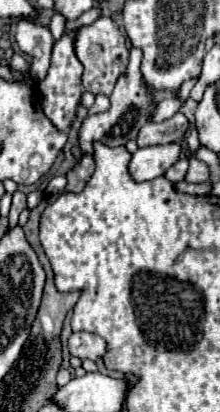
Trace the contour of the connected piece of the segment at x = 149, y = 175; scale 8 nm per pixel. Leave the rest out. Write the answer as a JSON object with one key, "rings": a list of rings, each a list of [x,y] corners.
{"rings":[[[174,143],[144,147],[132,153],[132,159],[128,163],[128,173],[138,183],[150,181],[164,175],[166,169],[174,165],[178,159],[180,159],[180,147]]]}

